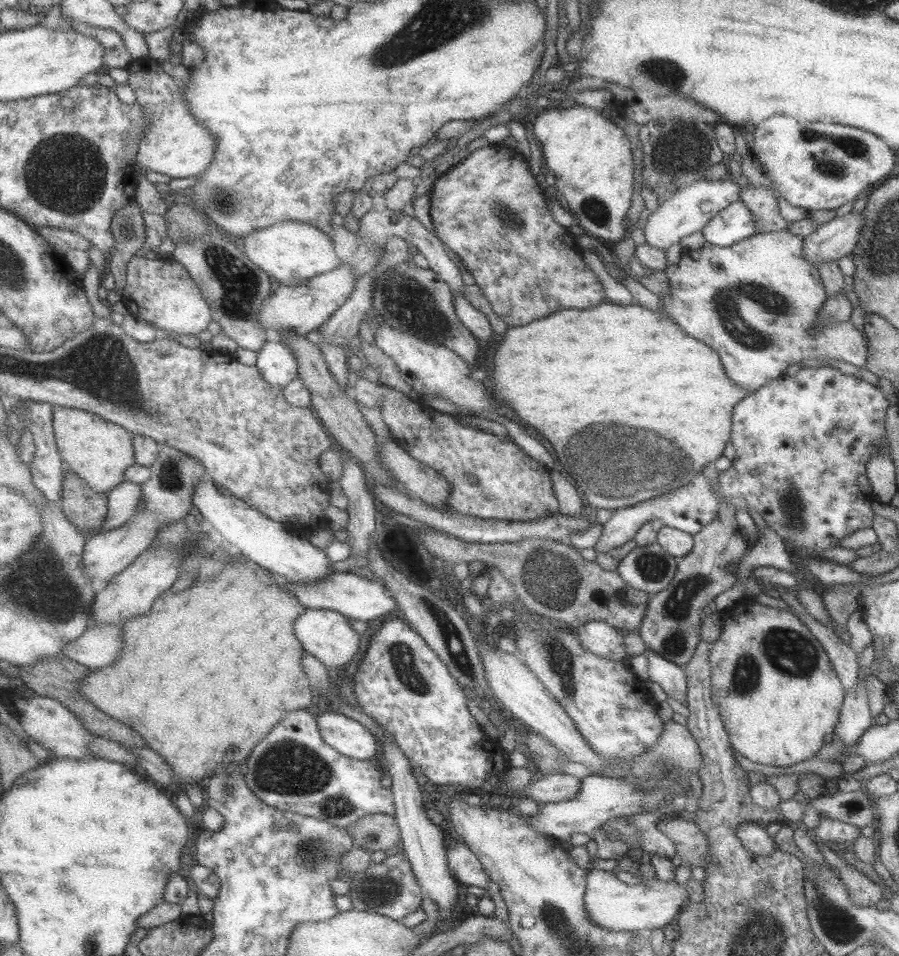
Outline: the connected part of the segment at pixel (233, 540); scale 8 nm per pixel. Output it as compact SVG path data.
M209 475L196 484L194 506L229 544L238 547L240 555L270 572L286 576L296 583L316 583L316 580L335 572L329 567L331 560L326 549L313 546L306 534L301 535L281 521L263 514L245 500L237 498L228 488L209 478Z

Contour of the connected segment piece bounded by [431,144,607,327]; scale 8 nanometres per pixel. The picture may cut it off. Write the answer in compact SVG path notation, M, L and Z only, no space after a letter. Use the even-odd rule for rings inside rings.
M489 144L474 150L463 162L435 177L431 195L436 233L473 272L476 284L484 290L494 311L510 327L544 319L563 309L583 311L607 301L604 286L579 254L581 249L575 246L575 236L553 218L548 196L517 147Z

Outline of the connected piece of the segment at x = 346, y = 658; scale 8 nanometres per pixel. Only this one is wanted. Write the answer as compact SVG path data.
M305 609L296 622L297 639L304 645L305 651L319 658L330 671L345 671L355 654L359 652L359 642L360 649L363 647L361 635L353 630L347 619L347 616L335 610Z

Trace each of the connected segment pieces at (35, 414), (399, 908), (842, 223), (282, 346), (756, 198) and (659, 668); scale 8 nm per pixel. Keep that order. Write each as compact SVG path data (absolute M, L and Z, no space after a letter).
M28 403L26 408L22 408L21 418L23 418L24 426L33 431L37 443L37 454L35 455L35 460L30 464L35 486L38 486L49 500L59 503L59 500L62 499L62 486L66 475L66 468L54 431L55 408L56 406L51 404Z
M398 851L380 863L373 860L368 869L349 873L344 879L350 883L349 895L353 900L354 910L381 913L393 920L400 921L401 918L421 909L421 902L425 898L425 890L418 883L411 861L404 852Z
M850 213L817 225L810 234L802 237L802 258L818 267L822 262L847 256L855 246L863 215Z
M270 337L257 353L257 368L273 386L285 388L300 375L300 364L290 344Z
M748 185L747 189L740 191L739 201L749 209L759 233L786 230L790 223L779 216L776 194L777 190L769 185Z
M645 650L648 680L657 684L668 698L675 699L682 705L686 698L686 677L682 666L663 659L659 654Z

